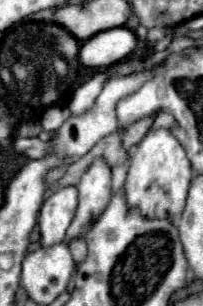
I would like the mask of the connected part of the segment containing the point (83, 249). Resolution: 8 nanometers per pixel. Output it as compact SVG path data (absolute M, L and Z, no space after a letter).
M75 238L75 242L69 242L67 246L69 246L69 250L71 250L75 262L85 260L85 256L87 256L87 244L85 244L83 238Z

